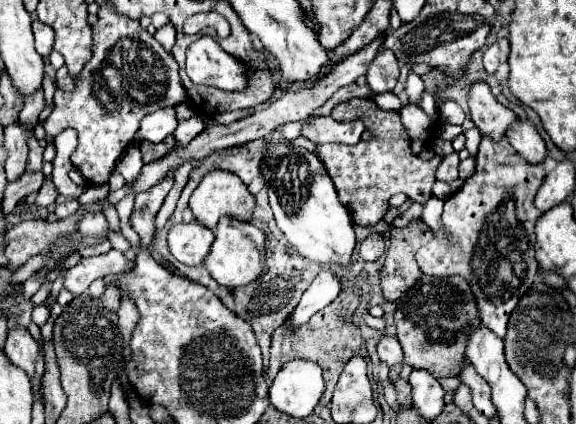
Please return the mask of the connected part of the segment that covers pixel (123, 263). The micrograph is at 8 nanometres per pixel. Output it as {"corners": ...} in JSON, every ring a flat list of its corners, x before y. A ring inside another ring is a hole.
{"corners":[[111,250,107,254,93,256,93,258,81,258,79,264,65,270,63,288,69,290,71,294,83,294,87,292,89,284,95,278,105,278,109,274,129,272,129,270,131,270,131,264,119,250]]}

